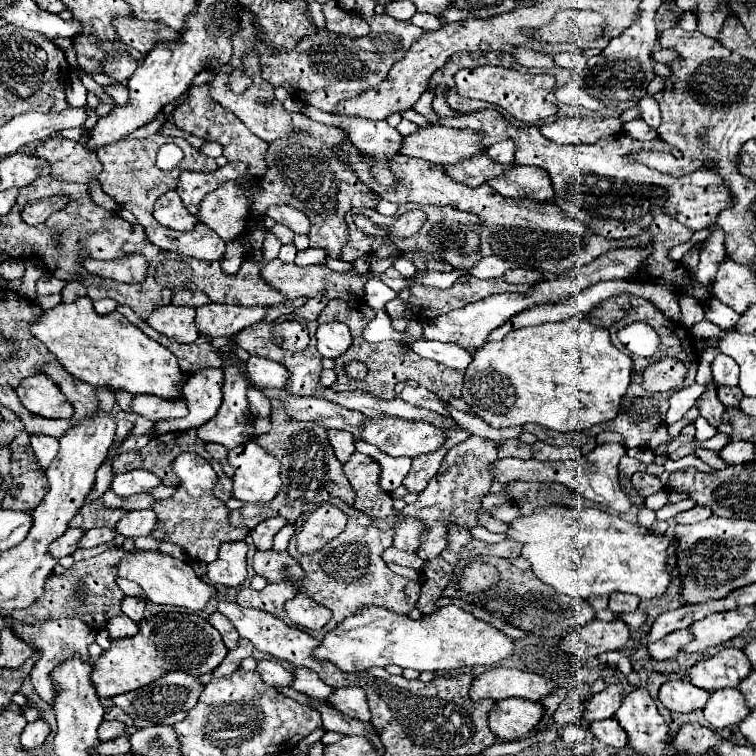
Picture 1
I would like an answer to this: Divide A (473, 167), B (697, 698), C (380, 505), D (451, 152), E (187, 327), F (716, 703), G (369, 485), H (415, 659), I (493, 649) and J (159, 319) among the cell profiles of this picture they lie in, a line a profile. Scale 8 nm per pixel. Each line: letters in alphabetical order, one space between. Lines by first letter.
A
B
C G
D
E J
F
H I

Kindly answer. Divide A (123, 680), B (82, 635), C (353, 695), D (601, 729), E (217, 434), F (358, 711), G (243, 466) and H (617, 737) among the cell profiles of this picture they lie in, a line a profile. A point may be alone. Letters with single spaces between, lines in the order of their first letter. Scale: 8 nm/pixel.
A
B
C F
D H
E
G

